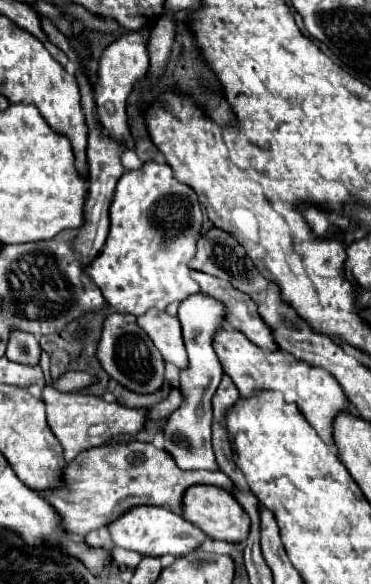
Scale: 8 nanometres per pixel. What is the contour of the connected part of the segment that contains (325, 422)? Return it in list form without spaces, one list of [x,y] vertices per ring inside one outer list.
[[[220,328],[214,334],[214,350],[218,354],[218,360],[222,364],[222,370],[226,376],[232,378],[232,382],[236,384],[238,392],[244,396],[250,396],[250,392],[254,390],[264,390],[264,388],[272,388],[282,392],[286,402],[292,402],[298,406],[298,410],[302,412],[302,416],[308,420],[308,424],[318,432],[318,436],[330,446],[332,444],[332,424],[336,418],[336,412],[342,412],[346,408],[350,408],[350,402],[346,400],[340,384],[334,380],[334,376],[330,376],[330,372],[324,372],[322,368],[310,366],[304,360],[294,358],[288,352],[276,350],[262,350],[258,346],[254,346],[242,332],[238,330],[226,330]]]

